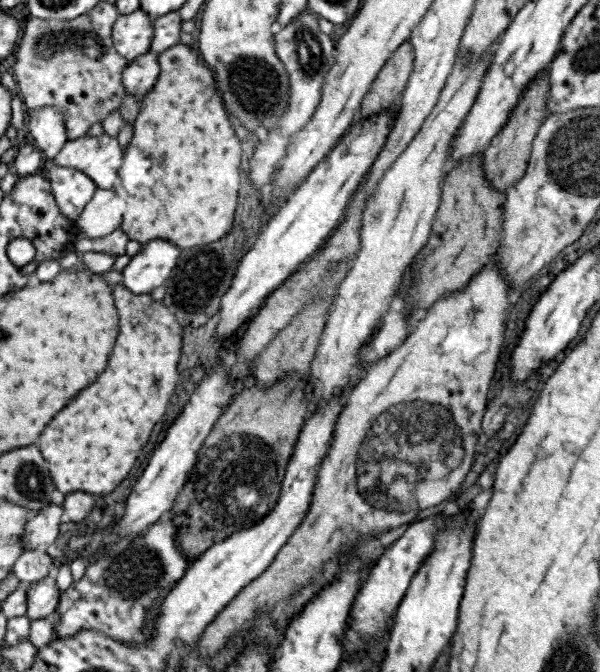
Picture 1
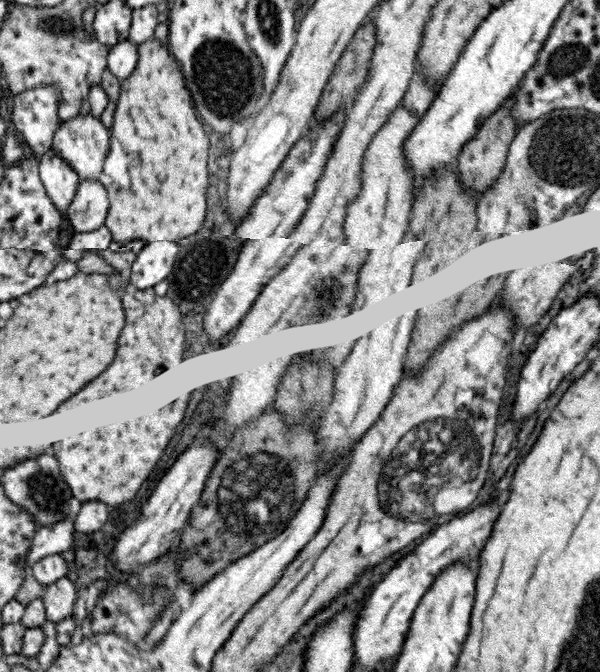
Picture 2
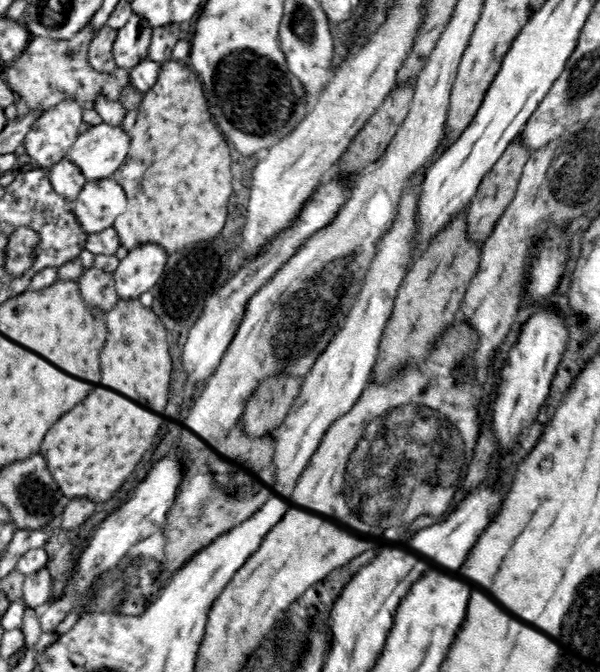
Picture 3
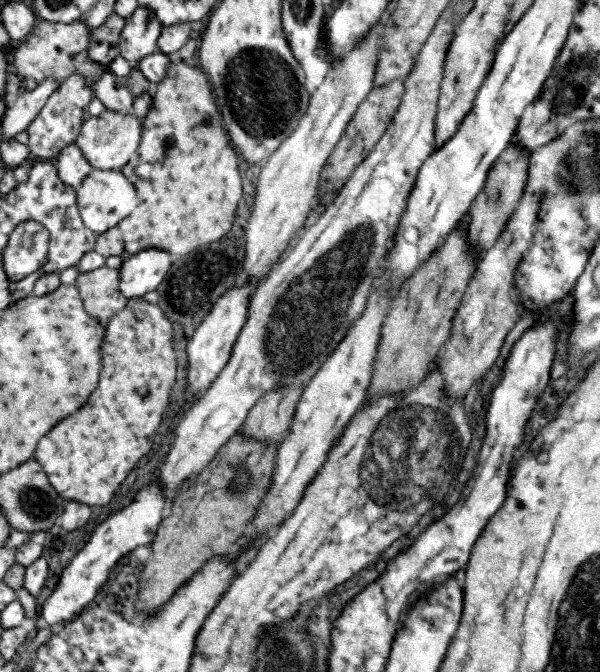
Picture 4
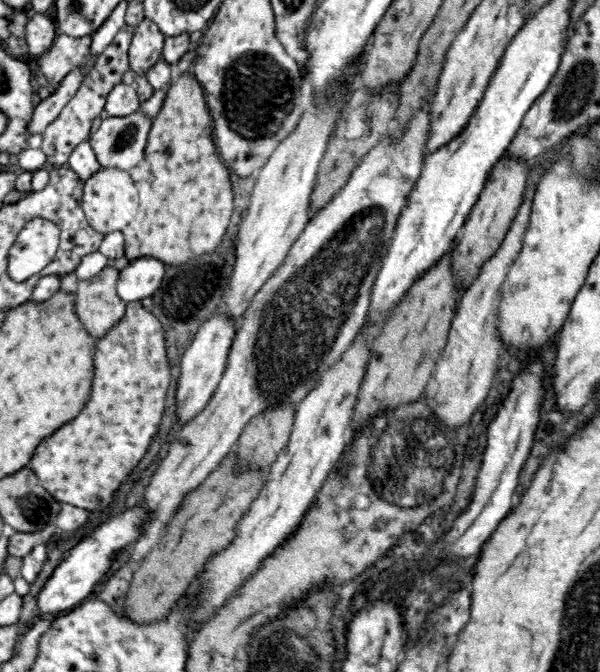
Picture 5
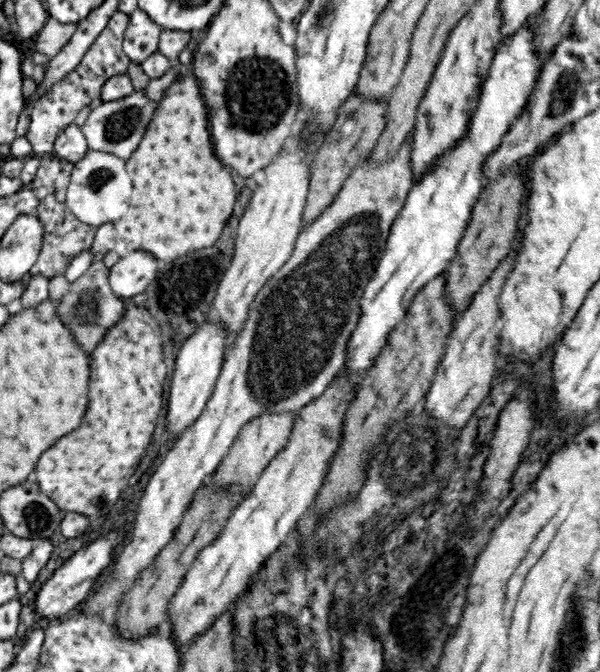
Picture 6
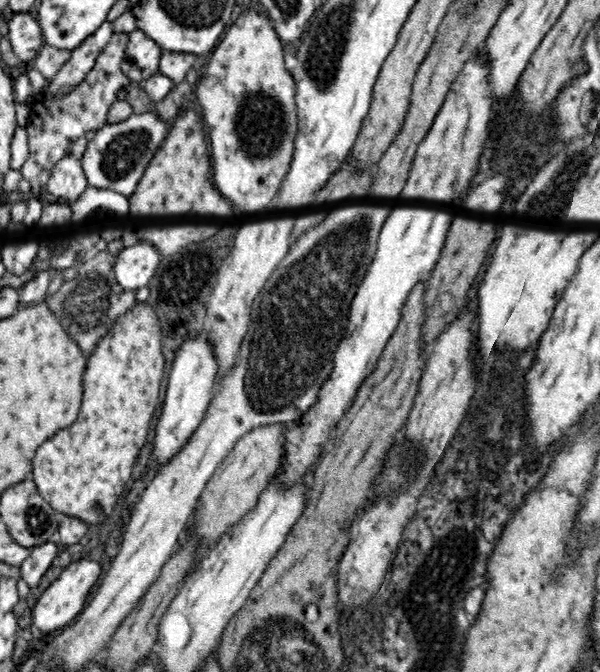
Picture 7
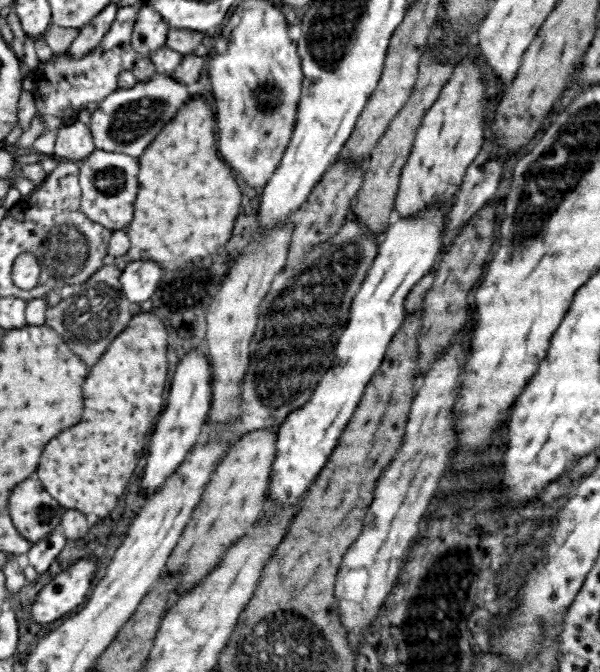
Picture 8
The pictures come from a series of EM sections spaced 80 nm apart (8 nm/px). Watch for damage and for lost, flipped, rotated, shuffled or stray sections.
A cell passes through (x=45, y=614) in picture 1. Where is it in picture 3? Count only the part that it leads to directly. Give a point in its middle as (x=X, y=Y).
(x=39, y=588)

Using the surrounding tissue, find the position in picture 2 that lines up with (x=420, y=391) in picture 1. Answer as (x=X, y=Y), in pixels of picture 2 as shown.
(x=441, y=409)

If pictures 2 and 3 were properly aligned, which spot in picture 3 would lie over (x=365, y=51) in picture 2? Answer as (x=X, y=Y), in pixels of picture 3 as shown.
(x=408, y=91)

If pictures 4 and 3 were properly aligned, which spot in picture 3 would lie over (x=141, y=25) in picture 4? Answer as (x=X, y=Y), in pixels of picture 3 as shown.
(x=135, y=34)

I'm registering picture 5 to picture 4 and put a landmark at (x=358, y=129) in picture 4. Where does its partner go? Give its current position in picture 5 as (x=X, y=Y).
(x=357, y=121)

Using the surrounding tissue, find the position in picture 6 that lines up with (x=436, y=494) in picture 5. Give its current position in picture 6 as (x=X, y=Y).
(x=434, y=488)

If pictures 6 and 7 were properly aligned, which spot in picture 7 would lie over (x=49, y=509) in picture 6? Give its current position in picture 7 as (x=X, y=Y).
(x=46, y=510)

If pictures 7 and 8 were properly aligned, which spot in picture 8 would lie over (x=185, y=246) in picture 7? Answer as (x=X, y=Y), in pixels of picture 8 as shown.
(x=189, y=257)

